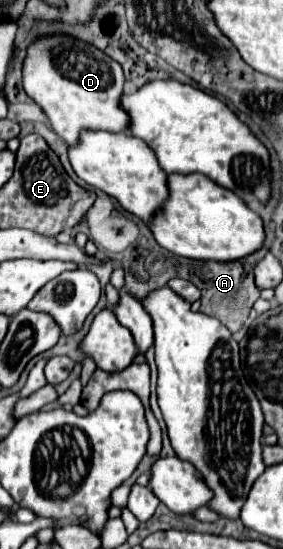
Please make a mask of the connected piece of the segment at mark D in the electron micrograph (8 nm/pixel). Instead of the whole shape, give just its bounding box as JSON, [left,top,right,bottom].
[23,35,129,143]

